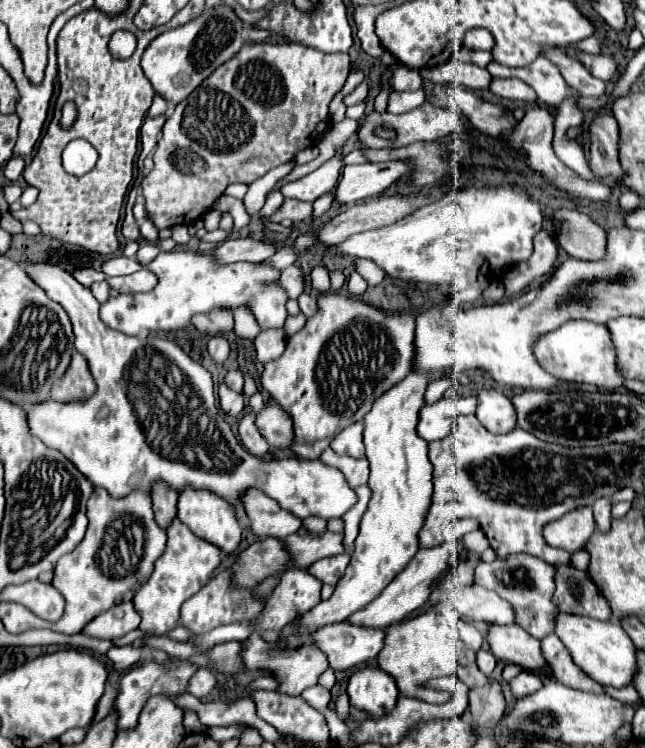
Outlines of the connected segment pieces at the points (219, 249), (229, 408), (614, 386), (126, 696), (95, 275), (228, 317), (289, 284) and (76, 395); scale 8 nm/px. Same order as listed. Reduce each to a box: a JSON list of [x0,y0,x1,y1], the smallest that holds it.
[[210,238,278,264],[218,384,244,418],[534,320,624,390],[114,660,196,730],[74,268,106,288],[192,310,234,334],[278,266,304,298],[50,352,96,402]]

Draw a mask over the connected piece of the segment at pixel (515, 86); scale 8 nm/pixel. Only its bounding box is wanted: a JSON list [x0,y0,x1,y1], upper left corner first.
[489,78,536,100]

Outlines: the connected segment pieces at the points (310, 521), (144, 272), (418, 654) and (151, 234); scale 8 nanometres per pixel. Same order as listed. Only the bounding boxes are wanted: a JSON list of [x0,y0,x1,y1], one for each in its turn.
[[303,516,327,534],[106,268,158,294],[378,612,488,702],[139,221,159,242]]

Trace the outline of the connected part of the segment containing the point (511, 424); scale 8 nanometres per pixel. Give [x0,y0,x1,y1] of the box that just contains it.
[476,388,516,434]

